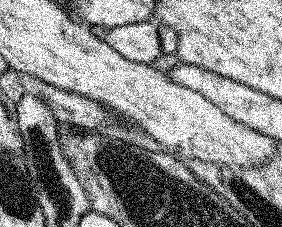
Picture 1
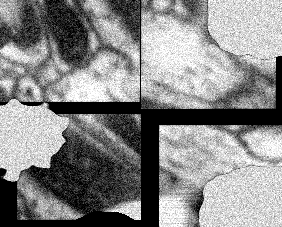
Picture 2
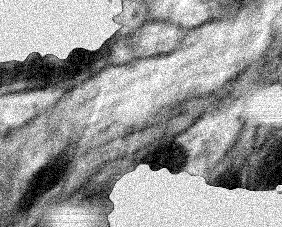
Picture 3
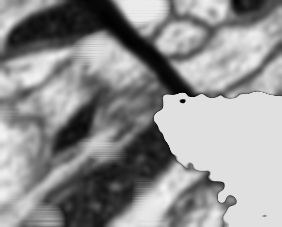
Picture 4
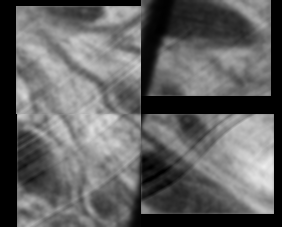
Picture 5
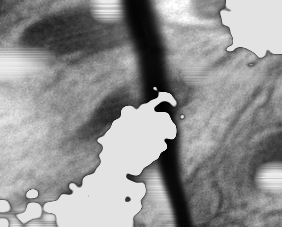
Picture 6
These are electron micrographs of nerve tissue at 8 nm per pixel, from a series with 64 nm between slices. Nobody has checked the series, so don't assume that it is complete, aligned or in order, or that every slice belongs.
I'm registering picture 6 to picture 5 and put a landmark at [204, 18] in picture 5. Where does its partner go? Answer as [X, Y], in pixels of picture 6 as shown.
[64, 35]

